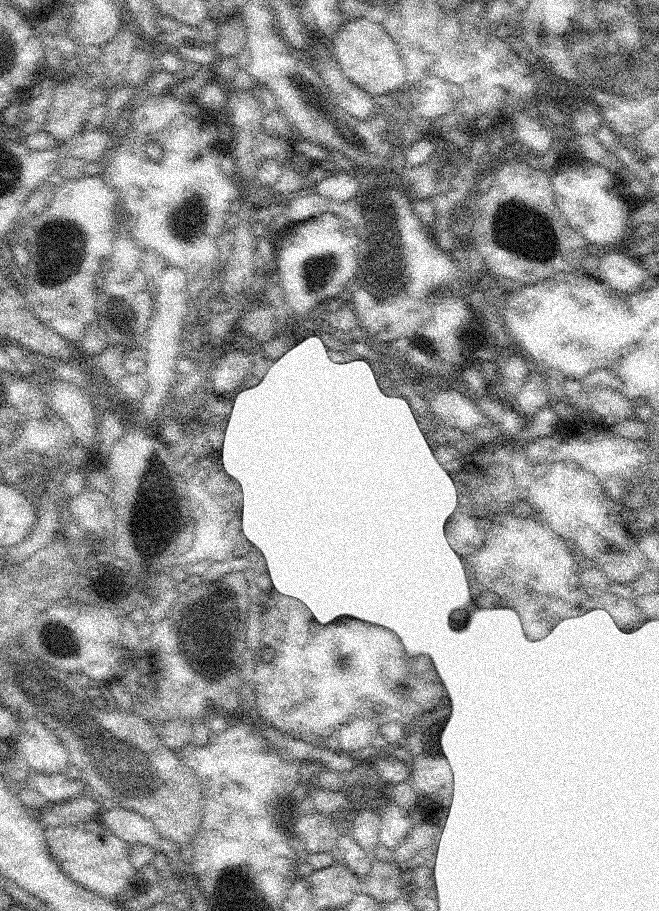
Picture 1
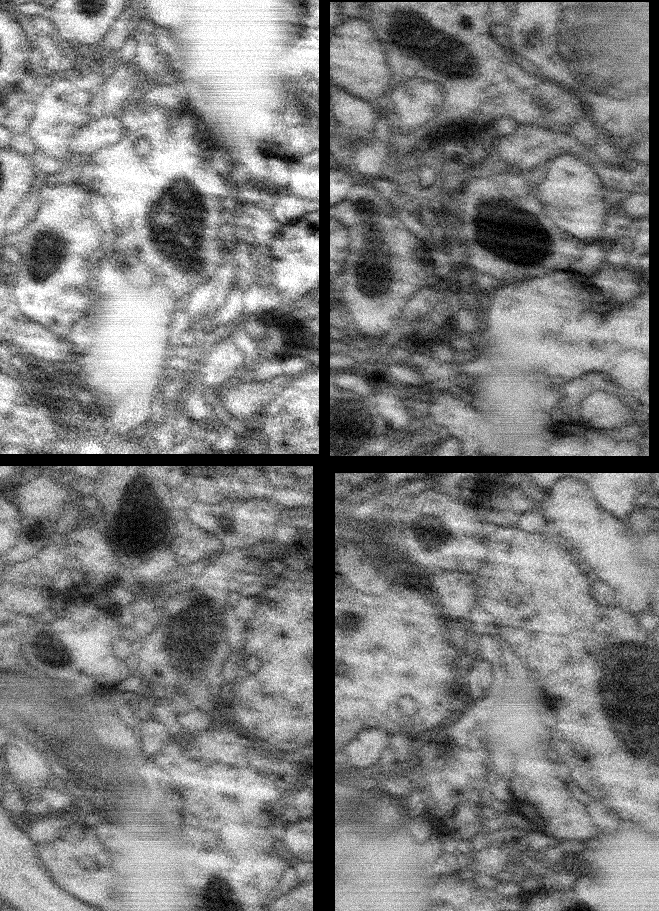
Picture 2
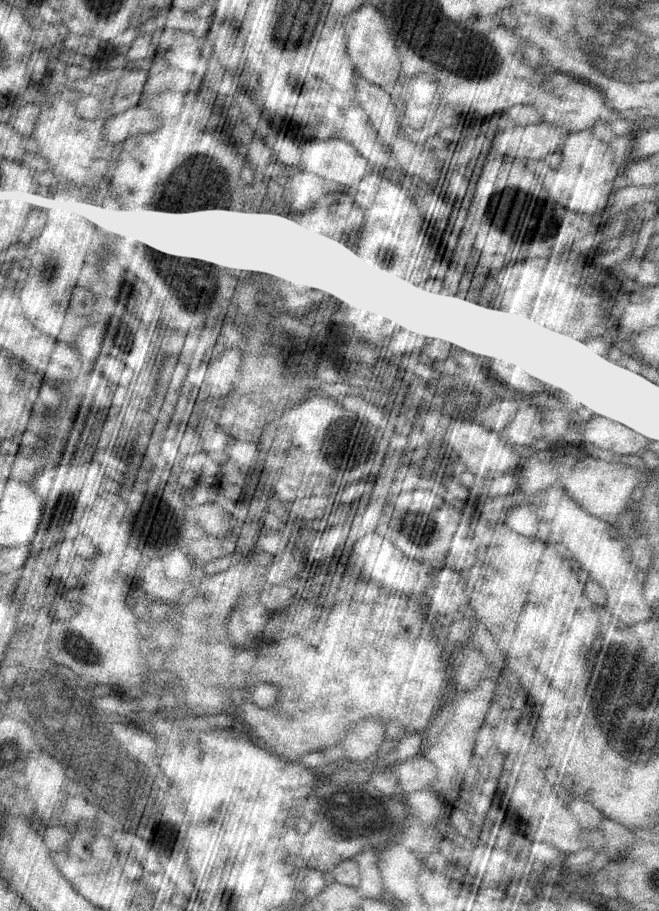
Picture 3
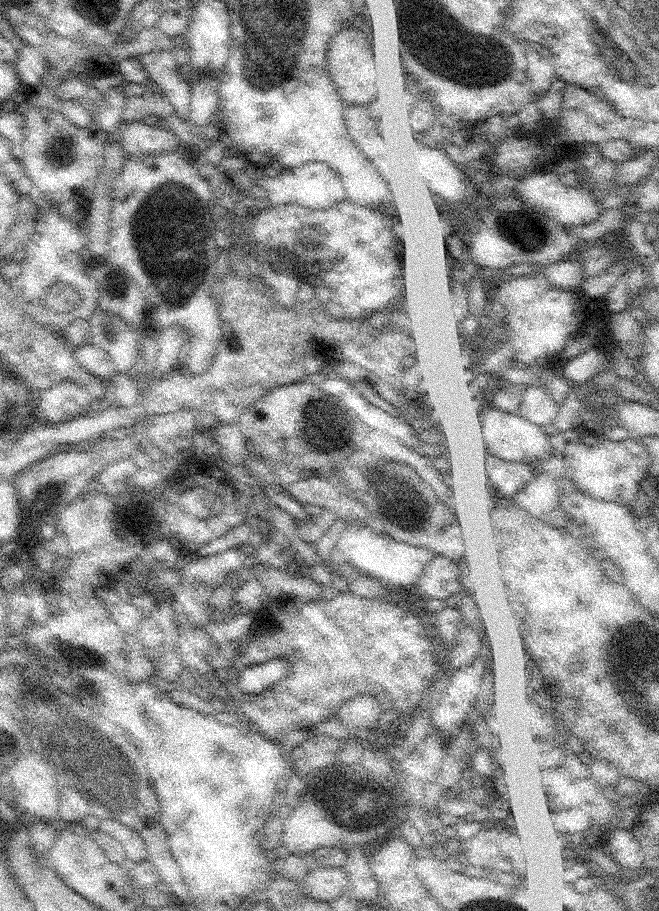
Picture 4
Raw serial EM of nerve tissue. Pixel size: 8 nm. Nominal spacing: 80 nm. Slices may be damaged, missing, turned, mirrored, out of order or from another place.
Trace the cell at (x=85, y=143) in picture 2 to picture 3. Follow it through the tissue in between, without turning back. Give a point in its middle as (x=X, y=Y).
(x=134, y=121)

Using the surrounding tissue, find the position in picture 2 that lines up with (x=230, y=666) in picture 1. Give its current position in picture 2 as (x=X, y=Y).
(x=213, y=676)

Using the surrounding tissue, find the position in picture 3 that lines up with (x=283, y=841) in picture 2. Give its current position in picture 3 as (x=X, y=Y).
(x=294, y=851)

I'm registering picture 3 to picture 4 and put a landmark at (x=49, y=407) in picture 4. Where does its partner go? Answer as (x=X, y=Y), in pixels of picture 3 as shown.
(x=65, y=410)

